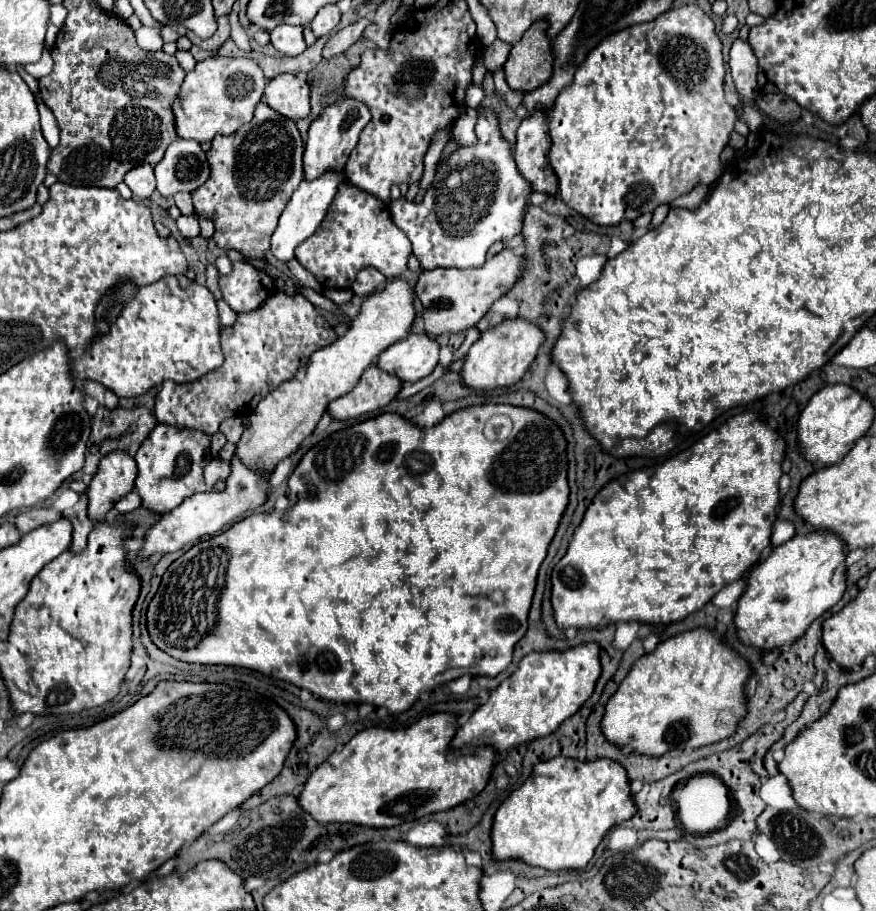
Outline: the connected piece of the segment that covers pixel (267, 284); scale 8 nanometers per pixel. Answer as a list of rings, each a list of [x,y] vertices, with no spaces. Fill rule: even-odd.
[[[235,262],[231,274],[227,276],[219,274],[219,286],[223,300],[237,314],[257,310],[269,296],[277,292],[273,278],[247,262]]]

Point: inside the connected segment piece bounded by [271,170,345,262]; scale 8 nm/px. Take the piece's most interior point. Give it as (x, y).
(309, 205)

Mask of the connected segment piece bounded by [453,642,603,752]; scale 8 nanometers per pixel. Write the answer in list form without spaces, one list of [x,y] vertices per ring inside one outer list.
[[[585,642],[563,652],[547,650],[547,652],[531,652],[521,662],[517,672],[513,672],[507,680],[503,680],[489,696],[489,700],[479,706],[473,716],[459,728],[457,736],[453,738],[453,746],[493,746],[497,752],[505,752],[513,744],[523,744],[533,738],[543,738],[551,734],[563,720],[573,716],[593,694],[595,682],[601,676],[601,658],[599,658],[599,644]]]

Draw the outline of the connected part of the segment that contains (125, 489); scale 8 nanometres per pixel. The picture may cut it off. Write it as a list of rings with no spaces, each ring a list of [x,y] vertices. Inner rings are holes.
[[[125,450],[109,452],[109,456],[103,456],[99,470],[87,488],[89,516],[95,522],[103,520],[113,504],[135,488],[135,476],[137,464]]]

